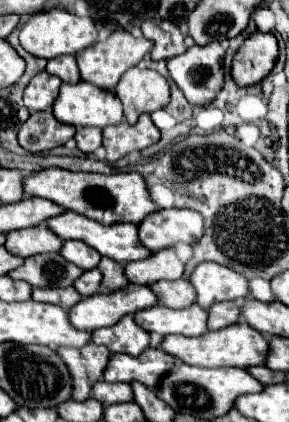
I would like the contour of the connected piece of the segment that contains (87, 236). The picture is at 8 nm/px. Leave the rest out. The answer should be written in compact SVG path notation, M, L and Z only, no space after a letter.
M63 212L63 216L55 216L51 220L45 220L45 224L59 238L87 242L87 246L95 248L101 256L117 260L119 264L127 264L127 262L133 262L133 260L143 260L151 254L137 238L137 224L109 224L109 226L103 226L103 224L95 224L95 220L87 220L87 216L79 216L75 212Z

